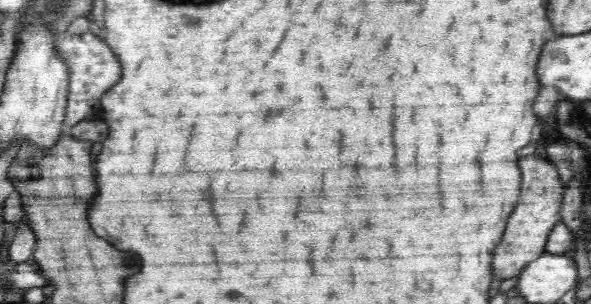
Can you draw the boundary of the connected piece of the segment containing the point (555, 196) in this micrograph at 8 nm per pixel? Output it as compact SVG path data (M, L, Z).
M534 155L520 159L522 169L522 195L520 203L512 211L504 239L494 253L494 273L498 279L508 280L520 276L520 271L534 259L545 252L546 241L550 231L560 224L560 207L562 207L564 184L558 168L546 159L536 159Z

